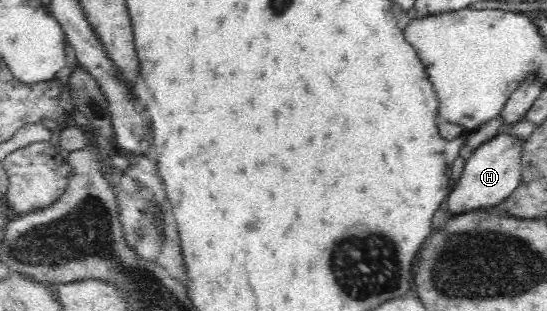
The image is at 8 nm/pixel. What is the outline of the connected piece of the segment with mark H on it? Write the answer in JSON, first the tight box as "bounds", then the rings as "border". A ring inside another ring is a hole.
{"bounds":[446,132,525,215],"border":[[[509,132],[497,133],[466,156],[462,175],[446,198],[448,212],[458,215],[465,211],[497,206],[511,196],[522,179],[521,152],[525,141]]]}

